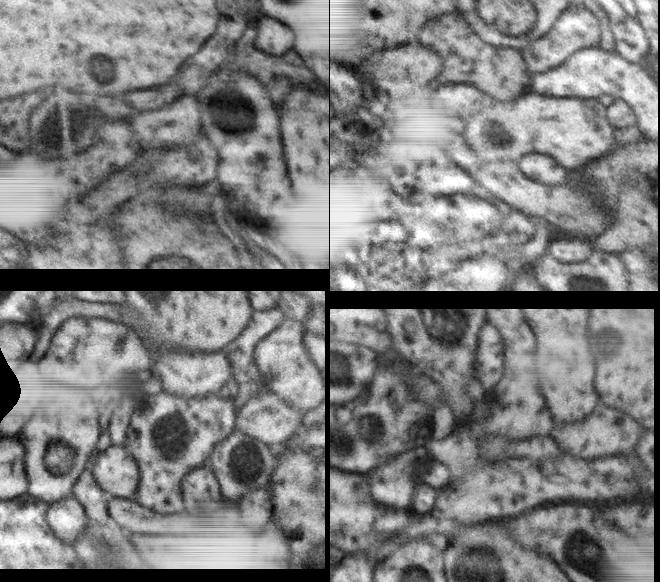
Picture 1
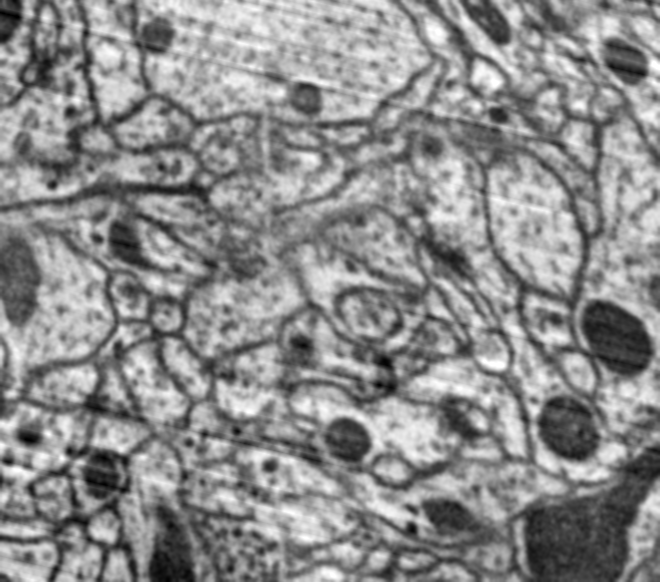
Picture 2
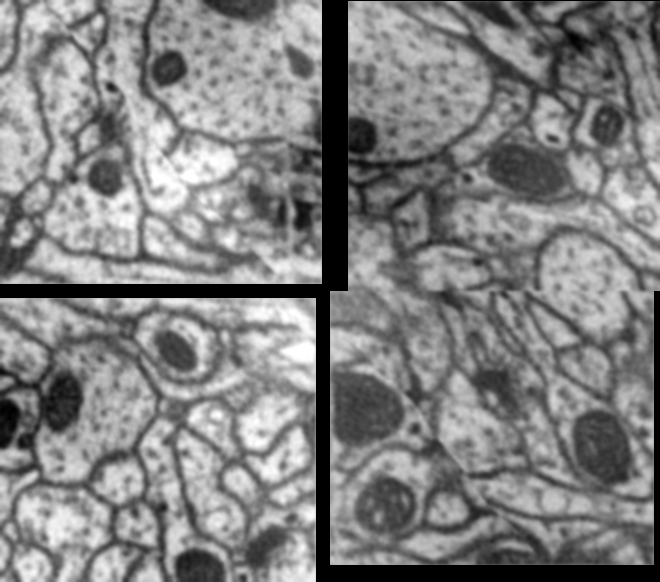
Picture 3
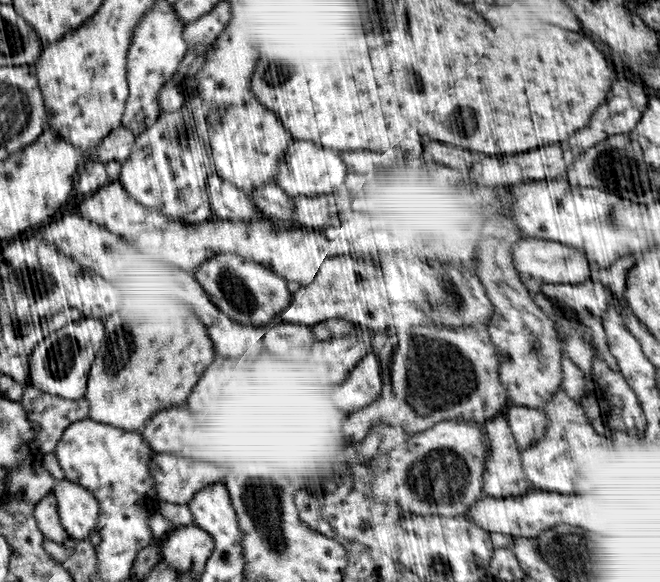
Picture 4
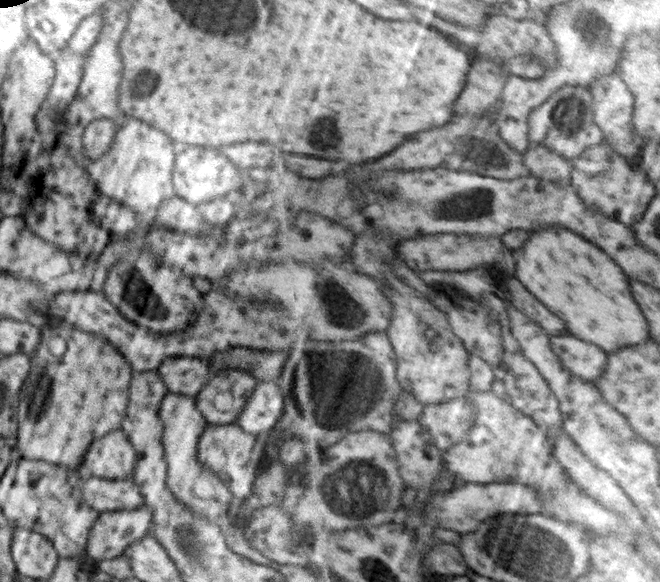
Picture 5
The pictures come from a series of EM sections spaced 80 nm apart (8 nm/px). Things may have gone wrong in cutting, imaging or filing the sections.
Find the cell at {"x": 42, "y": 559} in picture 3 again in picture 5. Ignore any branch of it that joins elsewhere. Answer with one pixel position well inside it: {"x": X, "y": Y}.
{"x": 34, "y": 557}

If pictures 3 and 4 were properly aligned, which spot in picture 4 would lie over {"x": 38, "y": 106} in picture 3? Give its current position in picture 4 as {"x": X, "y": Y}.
{"x": 123, "y": 55}

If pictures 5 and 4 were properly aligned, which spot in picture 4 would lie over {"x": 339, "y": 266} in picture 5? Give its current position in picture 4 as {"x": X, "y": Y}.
{"x": 456, "y": 258}

